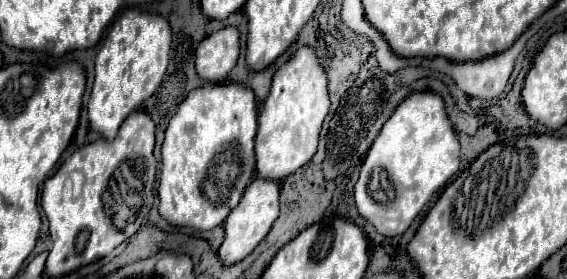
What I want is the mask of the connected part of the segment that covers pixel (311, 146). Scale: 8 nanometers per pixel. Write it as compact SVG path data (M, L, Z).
M301 46L275 72L275 84L271 82L271 92L261 106L259 128L255 136L257 174L261 178L271 178L279 182L311 162L317 152L321 124L329 112L327 86L329 76L323 68L321 58L311 46Z

